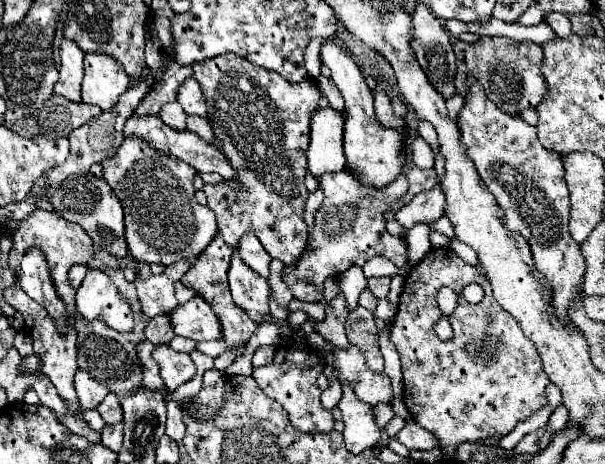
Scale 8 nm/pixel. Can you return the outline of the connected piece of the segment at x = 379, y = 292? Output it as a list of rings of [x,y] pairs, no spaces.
[[[368,278],[368,290],[376,296],[376,298],[386,298],[388,296],[388,288],[390,288],[390,278]]]

